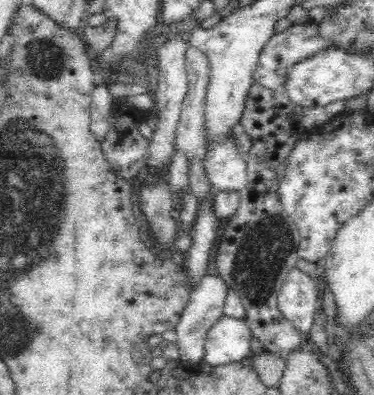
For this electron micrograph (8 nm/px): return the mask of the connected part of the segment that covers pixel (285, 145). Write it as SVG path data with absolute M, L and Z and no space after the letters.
M252 80L238 126L240 131L247 134L252 145L246 161L248 184L238 191L238 208L223 224L215 253L217 277L223 279L241 298L251 332L261 341L266 352L280 357L284 362L286 355L298 349L304 338L285 319L278 306L282 282L295 269L295 262L300 257L300 231L280 202L280 179L276 175L276 167L288 159L297 136L305 131L301 124L303 115L303 106L293 102L283 89L261 87L257 80Z

